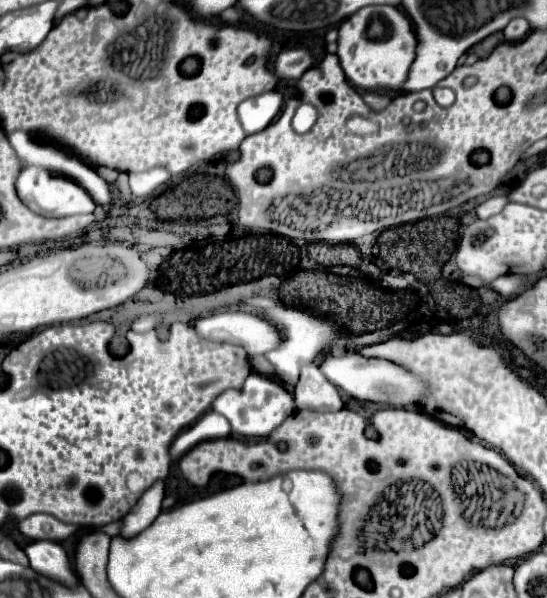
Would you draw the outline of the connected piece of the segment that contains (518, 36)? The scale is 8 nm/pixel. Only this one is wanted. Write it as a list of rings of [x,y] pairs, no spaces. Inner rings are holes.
[[[514,18],[504,28],[504,38],[506,38],[506,42],[518,42],[528,34],[528,30],[530,30],[530,26],[528,26],[528,22],[524,18]]]

